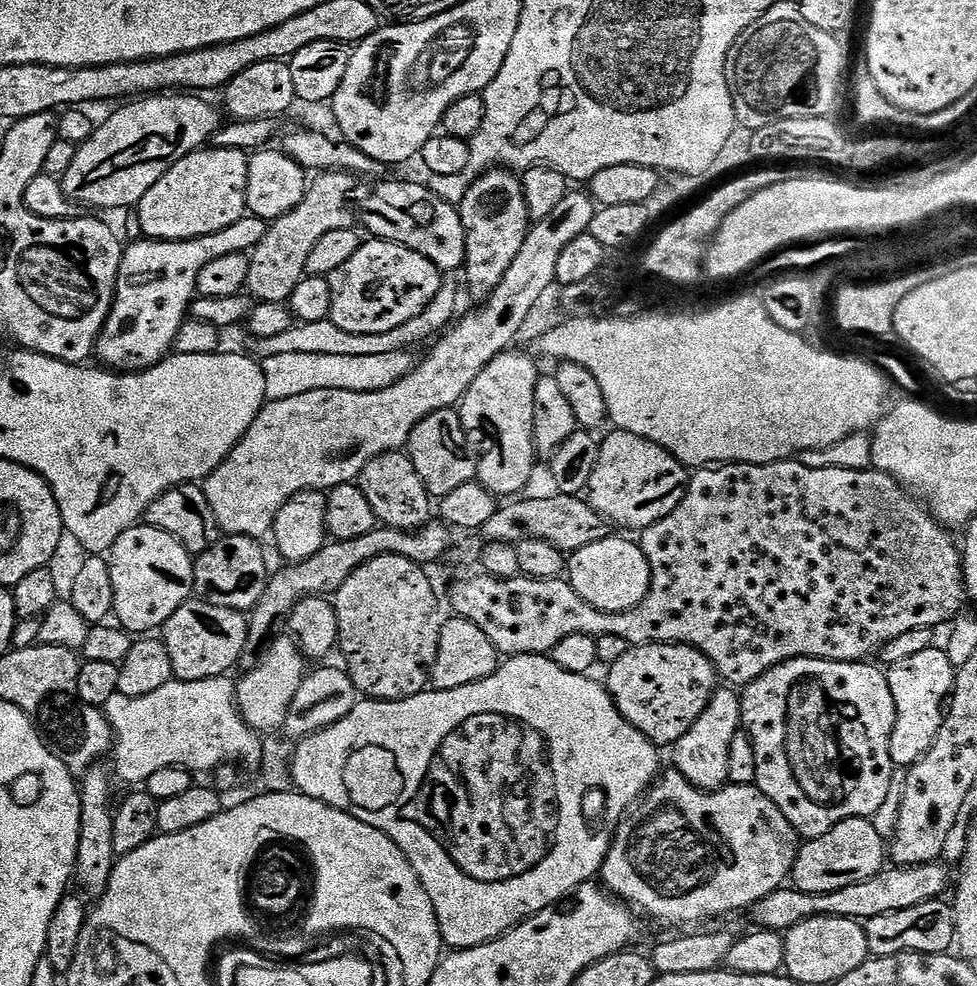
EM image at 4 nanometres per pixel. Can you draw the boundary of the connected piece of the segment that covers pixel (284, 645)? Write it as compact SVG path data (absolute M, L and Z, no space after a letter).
M291 638L271 641L270 647L260 657L260 665L254 670L243 673L236 685L236 704L242 718L256 733L279 733L286 722L298 688L302 686L306 675L306 661L296 647L296 641Z

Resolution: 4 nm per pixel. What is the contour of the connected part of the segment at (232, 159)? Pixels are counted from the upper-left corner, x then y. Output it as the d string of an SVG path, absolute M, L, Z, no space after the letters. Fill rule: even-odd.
M205 146L182 158L140 199L140 228L150 240L196 240L234 226L248 207L249 153Z

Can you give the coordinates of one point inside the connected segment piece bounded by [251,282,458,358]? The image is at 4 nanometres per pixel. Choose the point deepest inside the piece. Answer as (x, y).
(323, 337)

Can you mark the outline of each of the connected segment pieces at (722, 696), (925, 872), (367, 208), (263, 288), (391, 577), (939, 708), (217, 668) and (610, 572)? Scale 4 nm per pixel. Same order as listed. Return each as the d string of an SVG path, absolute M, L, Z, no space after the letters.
M724 686L712 696L712 701L706 710L686 730L686 734L671 749L675 771L681 772L694 787L703 792L714 792L717 788L728 784L728 771L730 770L730 742L742 730L740 719L740 696L731 687Z
M937 862L919 864L913 868L888 866L874 878L866 878L866 882L858 882L854 886L846 886L845 889L834 890L830 894L806 894L791 886L781 886L754 906L756 920L760 923L757 925L769 932L783 934L798 922L808 920L812 916L837 916L863 922L882 914L910 910L910 906L941 899L947 888L949 891L948 872L942 865L943 863Z
M385 179L364 201L358 204L358 220L364 223L363 231L369 237L378 240L389 240L395 244L406 246L422 258L432 262L441 273L448 274L454 270L459 271L465 260L465 230L461 225L461 216L459 209L445 200L438 198L432 192L427 183L424 184L407 184L404 180Z
M322 172L308 185L302 202L277 220L271 221L258 246L248 256L248 273L244 287L253 301L261 304L282 304L292 297L302 278L306 258L319 240L330 230L351 228L354 224L354 208L348 205L353 177L346 172Z
M383 556L366 566L358 566L334 594L338 618L339 655L344 655L343 667L361 697L369 700L406 700L425 691L430 684L434 658L438 654L438 638L442 615L436 605L436 588L419 564L401 556Z
M933 646L922 650L922 654L913 654L906 658L906 662L898 662L887 669L888 685L890 694L894 694L894 706L896 707L896 721L890 738L890 758L897 769L907 770L913 764L917 764L934 746L938 738L938 730L944 725L946 715L946 701L951 697L952 685L956 682L958 669L951 664L945 649Z
M193 598L183 604L162 629L162 639L170 654L172 674L175 679L198 682L202 679L227 677L240 662L246 646L248 616L243 612L210 606L205 600Z
M609 534L602 542L593 542L591 546L582 546L582 550L571 553L566 560L566 579L573 590L590 607L600 614L619 614L636 608L646 598L650 586L650 562L635 539L623 540L616 534Z

